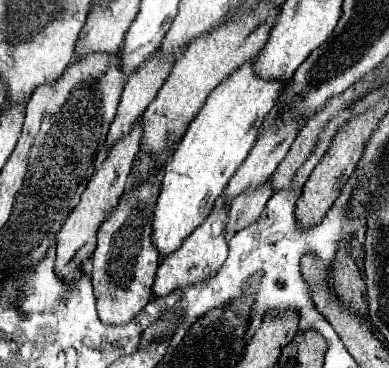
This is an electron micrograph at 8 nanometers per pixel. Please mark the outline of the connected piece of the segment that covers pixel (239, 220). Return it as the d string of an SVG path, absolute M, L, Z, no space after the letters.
M263 184L257 190L251 190L251 192L245 192L243 196L237 196L231 202L231 208L227 214L229 220L225 226L225 238L229 240L231 234L255 224L255 220L259 220L261 212L265 210L265 204L271 198L271 194L273 192L271 192L269 184Z

